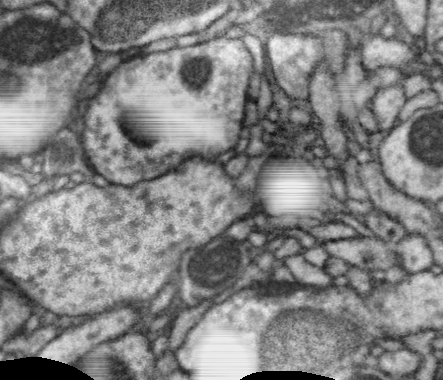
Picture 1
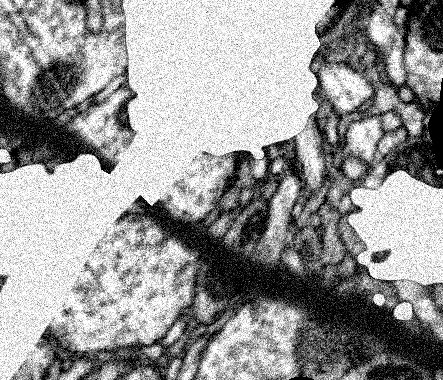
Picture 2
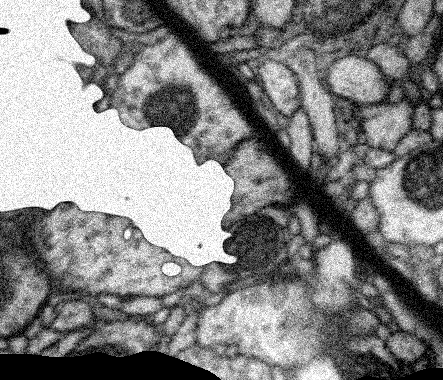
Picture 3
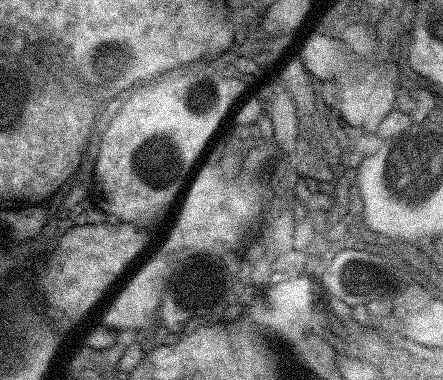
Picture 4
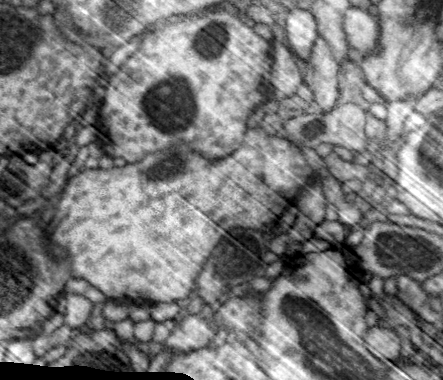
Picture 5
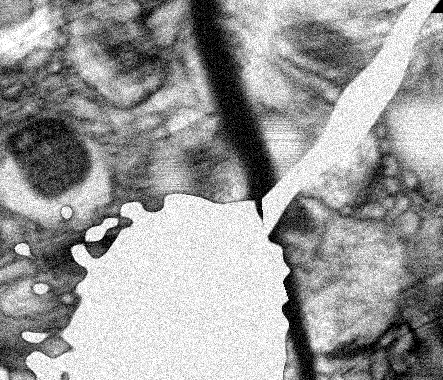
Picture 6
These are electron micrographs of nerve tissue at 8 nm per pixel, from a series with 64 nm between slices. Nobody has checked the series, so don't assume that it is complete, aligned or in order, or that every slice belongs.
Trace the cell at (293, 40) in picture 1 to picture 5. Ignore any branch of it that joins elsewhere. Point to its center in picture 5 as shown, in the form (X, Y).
(301, 31)

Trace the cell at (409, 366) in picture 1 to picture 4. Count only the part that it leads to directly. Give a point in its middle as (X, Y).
(361, 376)

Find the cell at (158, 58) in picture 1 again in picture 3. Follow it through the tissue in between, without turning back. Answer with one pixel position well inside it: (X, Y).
(193, 97)

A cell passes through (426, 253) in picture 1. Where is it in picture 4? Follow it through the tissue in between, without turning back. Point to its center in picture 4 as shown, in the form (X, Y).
(417, 299)

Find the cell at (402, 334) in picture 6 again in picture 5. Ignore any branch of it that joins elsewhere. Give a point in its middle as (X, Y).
(78, 309)

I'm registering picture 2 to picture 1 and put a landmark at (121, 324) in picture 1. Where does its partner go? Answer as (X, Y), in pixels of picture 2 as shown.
(137, 356)

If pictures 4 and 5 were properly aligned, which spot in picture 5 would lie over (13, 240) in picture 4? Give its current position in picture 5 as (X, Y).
(22, 184)

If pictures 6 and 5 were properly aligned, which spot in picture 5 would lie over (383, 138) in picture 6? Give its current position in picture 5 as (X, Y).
(101, 88)

